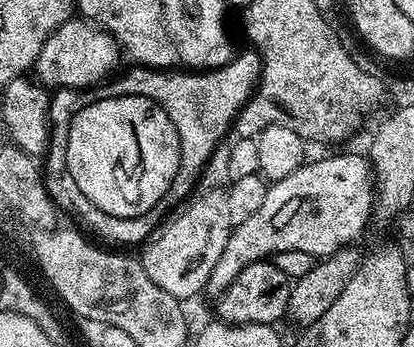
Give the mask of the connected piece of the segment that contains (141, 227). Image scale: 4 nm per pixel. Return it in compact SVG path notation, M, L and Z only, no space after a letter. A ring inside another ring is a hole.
M247 49L247 51L239 50L234 58L223 67L215 67L213 69L181 69L182 71L178 71L179 69L144 68L140 65L131 68L124 75L116 79L111 78L101 84L95 84L91 88L59 88L53 94L50 141L42 168L43 179L48 193L54 199L54 204L63 212L71 211L72 214L79 215L96 234L103 235L104 238L111 239L114 243L138 243L137 245L142 245L163 226L164 218L162 219L162 215L167 214L166 216L169 216L179 204L191 198L192 192L195 190L193 187L197 185L198 178L201 177L202 170L206 167L206 162L213 157L214 150L222 143L222 138L226 134L228 136L231 134L234 120L238 118L242 108L249 104L255 94L258 80L262 78L262 58L259 57L257 51ZM136 95L148 97L154 103L158 103L160 109L164 109L164 113L168 113L168 121L172 121L172 125L176 125L176 133L180 137L180 149L182 152L180 153L180 165L176 169L176 177L172 177L172 185L168 185L168 193L164 193L164 197L160 197L160 201L155 207L148 209L148 213L138 216L137 219L121 219L120 217L112 217L108 213L104 213L96 205L92 205L92 201L88 201L88 197L84 197L84 193L80 193L80 185L76 185L76 181L72 181L72 173L68 173L67 169L68 133L70 132L70 122L80 109L84 109L90 104L95 104L96 101Z

